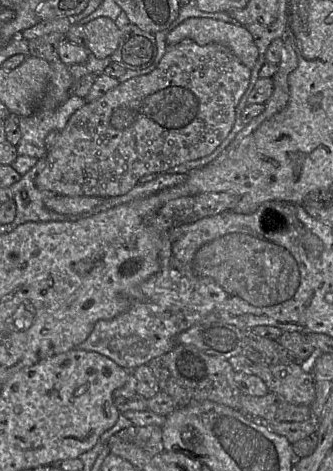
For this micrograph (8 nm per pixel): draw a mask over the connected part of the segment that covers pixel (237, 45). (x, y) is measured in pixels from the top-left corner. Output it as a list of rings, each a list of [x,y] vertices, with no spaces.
[[[188,18],[166,37],[168,46],[191,39],[204,46],[218,43],[228,47],[243,65],[252,69],[258,59],[258,48],[251,33],[242,25],[232,25],[216,19]]]

